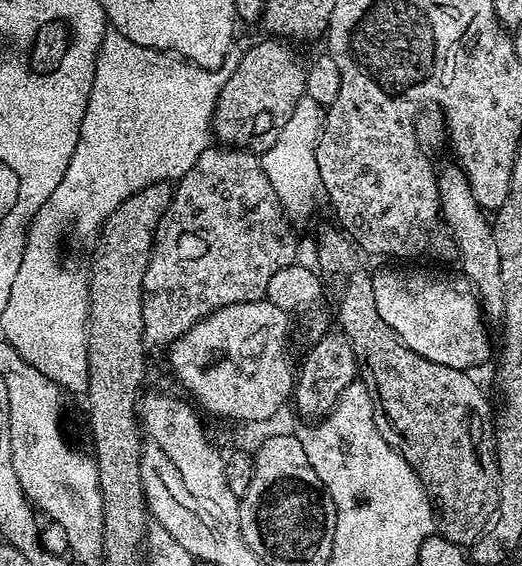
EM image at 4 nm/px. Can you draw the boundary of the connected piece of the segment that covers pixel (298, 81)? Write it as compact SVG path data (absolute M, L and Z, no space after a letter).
M282 40L266 41L270 42L256 43L251 50L243 52L242 59L234 62L234 70L218 97L212 123L213 137L219 143L232 144L233 149L248 150L259 156L276 144L276 136L280 136L284 124L288 124L292 108L296 108L298 101L306 97L306 66L294 55L295 47Z

